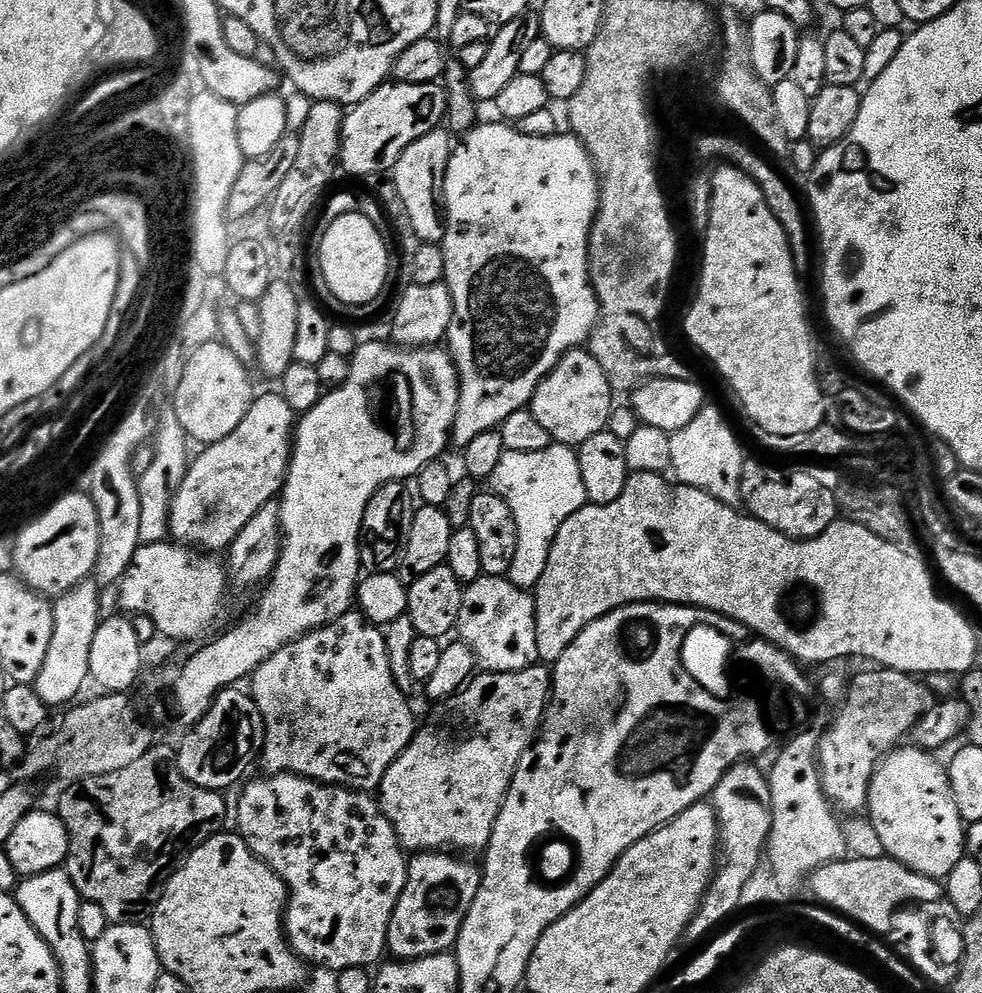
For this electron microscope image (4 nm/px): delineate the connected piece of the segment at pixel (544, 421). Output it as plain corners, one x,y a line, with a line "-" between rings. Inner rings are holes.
583,347
572,349
557,362
554,370
536,388
530,410
557,444
579,446
594,434
605,431
614,407
614,393
602,366
591,351

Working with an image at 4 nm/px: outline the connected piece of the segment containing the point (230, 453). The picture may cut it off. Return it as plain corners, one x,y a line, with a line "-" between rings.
272,390
265,396
257,395
246,410
246,418
238,422
234,434
226,434
226,438
207,445
201,451
204,453
189,463
186,478
172,499
172,513
168,519
171,539
212,554
227,550
234,538
238,538
242,526
246,526
246,522
250,522
250,518
254,518
262,506
273,503
279,497
284,487
284,476
288,473
288,462
292,459
292,442
297,423
297,413
286,406
286,398
282,398
279,391

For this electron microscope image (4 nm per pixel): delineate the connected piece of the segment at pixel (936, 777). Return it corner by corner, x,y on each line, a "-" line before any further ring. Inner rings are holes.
901,746
884,757
868,787
866,816
878,832
878,838
882,838
882,845
891,859
932,880
943,881
966,856
966,822
960,816
948,769
936,759
933,753
915,746

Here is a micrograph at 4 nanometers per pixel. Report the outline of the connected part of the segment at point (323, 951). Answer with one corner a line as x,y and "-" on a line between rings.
291,772
268,774
263,778
265,780
254,781
238,796
241,822
238,835
288,887
284,935
292,951
305,965
317,964
320,968
329,968
332,974
347,968
371,969
372,964
379,965
386,956
390,918
408,877
409,857
396,837
394,826
367,792
338,788
335,784
317,784
315,780
294,776

